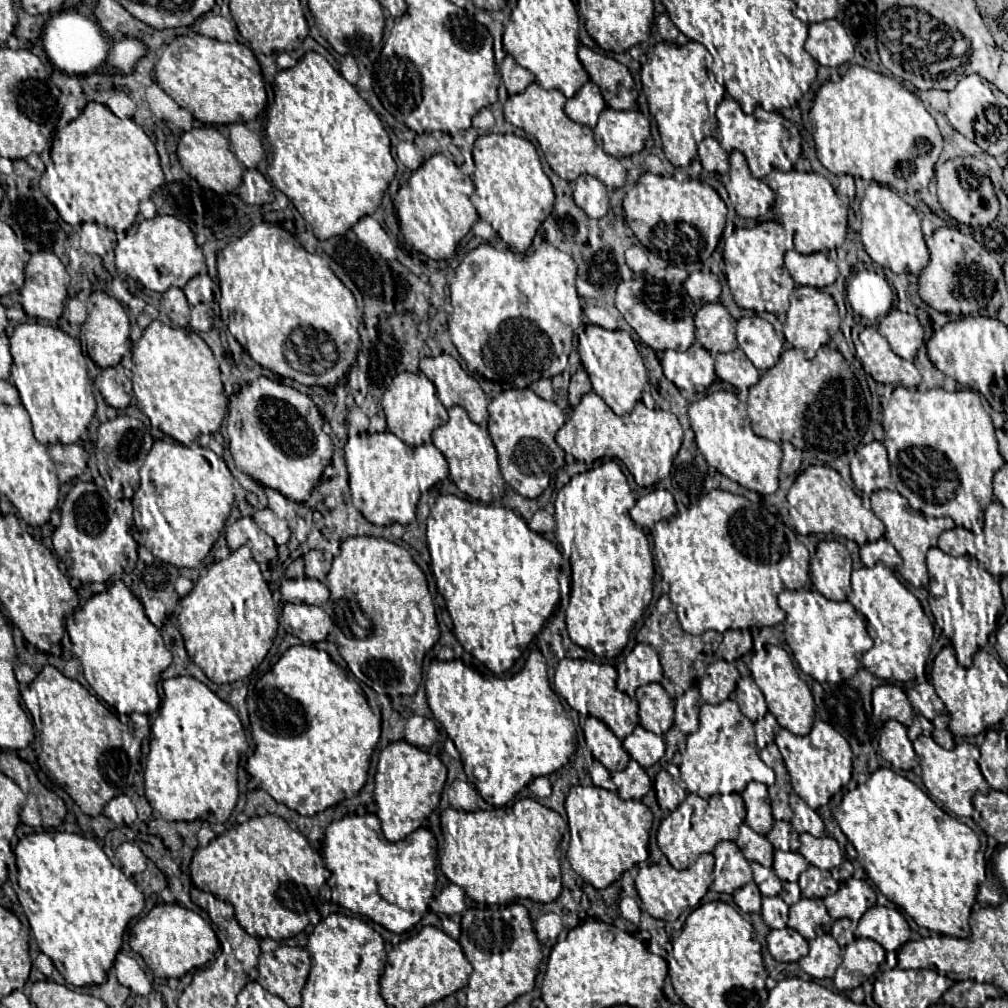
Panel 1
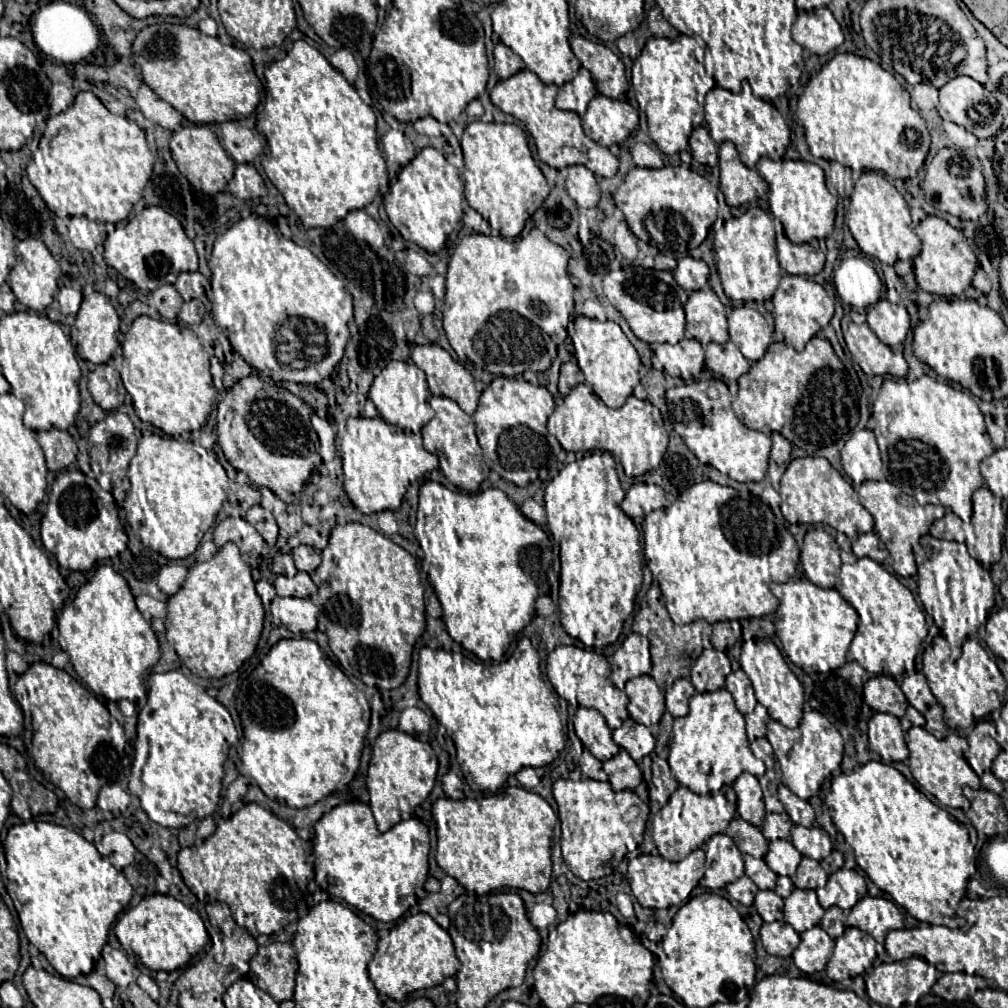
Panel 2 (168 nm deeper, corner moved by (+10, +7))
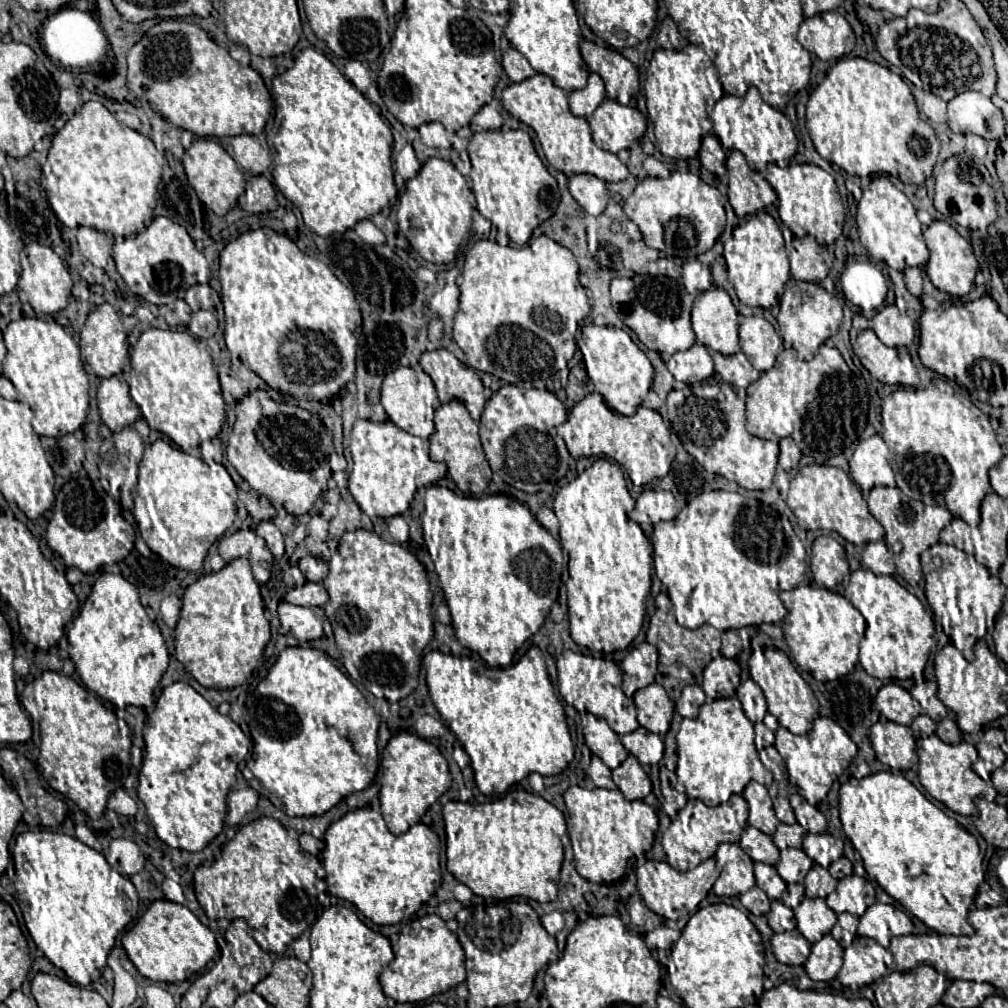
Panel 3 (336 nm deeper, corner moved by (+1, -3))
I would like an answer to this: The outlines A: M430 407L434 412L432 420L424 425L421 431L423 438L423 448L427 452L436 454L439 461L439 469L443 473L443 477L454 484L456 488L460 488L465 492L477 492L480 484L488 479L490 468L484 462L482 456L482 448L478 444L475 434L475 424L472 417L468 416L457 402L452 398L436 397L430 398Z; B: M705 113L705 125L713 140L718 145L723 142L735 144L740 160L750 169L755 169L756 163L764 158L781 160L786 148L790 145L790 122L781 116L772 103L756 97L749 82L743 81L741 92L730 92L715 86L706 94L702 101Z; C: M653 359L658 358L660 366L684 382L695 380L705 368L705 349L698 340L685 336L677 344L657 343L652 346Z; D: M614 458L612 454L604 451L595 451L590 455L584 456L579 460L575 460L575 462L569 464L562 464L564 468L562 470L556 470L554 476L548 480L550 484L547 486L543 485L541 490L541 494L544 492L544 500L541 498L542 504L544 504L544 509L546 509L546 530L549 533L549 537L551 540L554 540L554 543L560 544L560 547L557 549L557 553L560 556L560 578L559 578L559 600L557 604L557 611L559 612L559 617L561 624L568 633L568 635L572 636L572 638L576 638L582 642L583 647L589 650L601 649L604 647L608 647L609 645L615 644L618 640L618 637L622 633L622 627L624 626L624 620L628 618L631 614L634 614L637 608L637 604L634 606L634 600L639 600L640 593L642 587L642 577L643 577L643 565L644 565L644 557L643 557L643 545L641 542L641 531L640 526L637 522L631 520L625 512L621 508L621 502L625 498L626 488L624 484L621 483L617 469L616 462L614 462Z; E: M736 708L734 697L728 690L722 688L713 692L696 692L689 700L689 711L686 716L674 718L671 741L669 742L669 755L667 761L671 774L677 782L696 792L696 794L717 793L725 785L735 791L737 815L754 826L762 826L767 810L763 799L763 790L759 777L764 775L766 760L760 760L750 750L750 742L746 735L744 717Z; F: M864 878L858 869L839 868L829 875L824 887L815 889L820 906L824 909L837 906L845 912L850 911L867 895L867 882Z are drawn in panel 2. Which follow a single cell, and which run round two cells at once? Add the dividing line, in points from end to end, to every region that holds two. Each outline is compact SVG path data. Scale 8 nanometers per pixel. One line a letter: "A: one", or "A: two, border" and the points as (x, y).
A: one
B: one
C: one
D: one
E: two, border (758, 777), (748, 771), (744, 771), (730, 786)
F: one

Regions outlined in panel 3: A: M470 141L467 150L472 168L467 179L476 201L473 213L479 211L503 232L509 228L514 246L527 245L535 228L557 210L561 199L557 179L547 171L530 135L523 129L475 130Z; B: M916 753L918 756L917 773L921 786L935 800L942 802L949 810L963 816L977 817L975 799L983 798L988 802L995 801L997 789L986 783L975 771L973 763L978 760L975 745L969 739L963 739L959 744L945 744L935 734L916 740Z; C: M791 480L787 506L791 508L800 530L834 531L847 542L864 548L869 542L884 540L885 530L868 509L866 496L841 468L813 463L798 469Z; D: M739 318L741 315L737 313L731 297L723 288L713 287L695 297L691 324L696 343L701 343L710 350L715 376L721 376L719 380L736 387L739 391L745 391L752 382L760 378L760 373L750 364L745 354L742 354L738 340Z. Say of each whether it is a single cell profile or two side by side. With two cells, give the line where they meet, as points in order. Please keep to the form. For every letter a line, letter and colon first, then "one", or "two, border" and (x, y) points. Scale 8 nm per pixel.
A: one
B: one
C: one
D: two, border (710, 351), (719, 351), (724, 354), (740, 351)

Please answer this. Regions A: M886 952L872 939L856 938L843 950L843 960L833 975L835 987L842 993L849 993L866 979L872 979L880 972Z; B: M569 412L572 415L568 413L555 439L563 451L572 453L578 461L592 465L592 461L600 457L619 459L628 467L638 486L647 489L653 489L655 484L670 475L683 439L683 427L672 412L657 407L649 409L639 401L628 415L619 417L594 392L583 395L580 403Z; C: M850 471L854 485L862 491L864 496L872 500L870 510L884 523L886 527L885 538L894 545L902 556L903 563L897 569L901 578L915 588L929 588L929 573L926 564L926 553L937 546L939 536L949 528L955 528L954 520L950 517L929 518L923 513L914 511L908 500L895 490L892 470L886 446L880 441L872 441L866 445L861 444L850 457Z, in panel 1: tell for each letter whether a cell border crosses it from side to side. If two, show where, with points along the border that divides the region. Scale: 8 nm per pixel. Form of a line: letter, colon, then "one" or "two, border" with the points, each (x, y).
A: one
B: one
C: two, border (894, 490), (888, 488), (878, 489), (869, 497)

